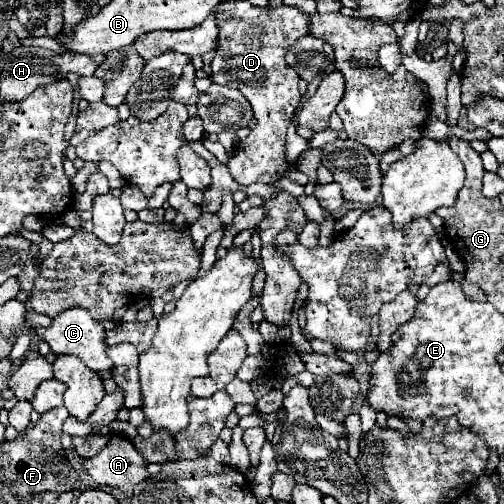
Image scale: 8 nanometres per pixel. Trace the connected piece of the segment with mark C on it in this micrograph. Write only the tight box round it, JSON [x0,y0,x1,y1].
[36,307,114,371]

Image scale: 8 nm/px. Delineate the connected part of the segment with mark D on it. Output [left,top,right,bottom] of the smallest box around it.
[212,1,310,185]

